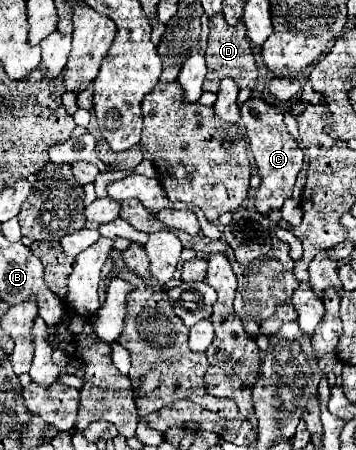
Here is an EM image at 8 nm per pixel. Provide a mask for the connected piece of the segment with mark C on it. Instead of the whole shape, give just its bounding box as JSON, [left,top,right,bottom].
[241,98,303,216]

